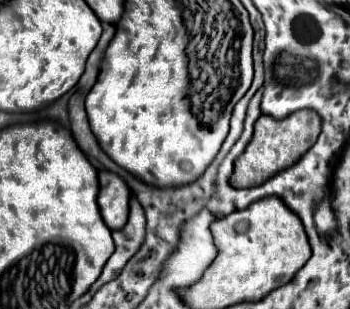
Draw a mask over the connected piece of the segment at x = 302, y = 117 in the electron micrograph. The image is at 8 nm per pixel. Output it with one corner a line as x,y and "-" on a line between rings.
302,109
286,119
274,119
270,115
260,115
254,127
254,135
244,149
244,153
234,161
234,173
230,175
230,185
236,189
262,185
266,179
274,177
274,173
292,167
318,139
320,135
320,119
316,111

